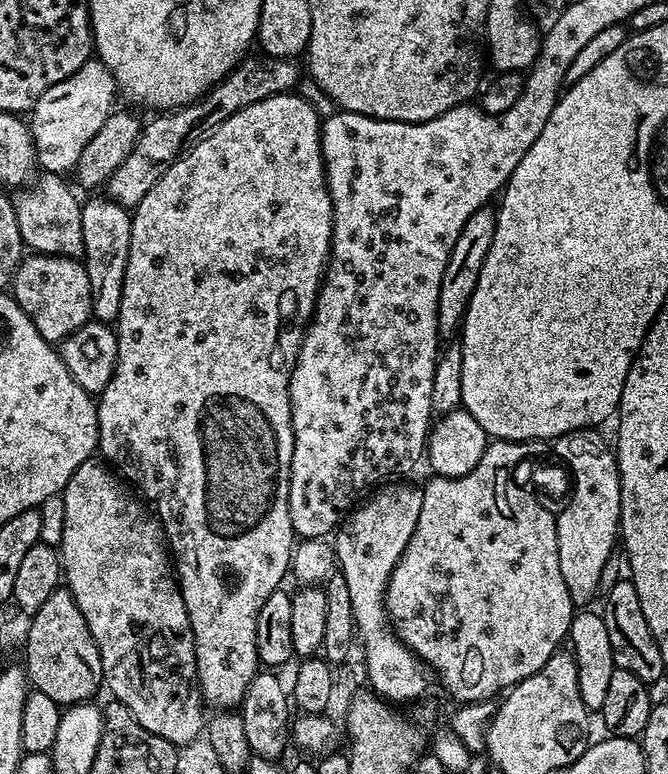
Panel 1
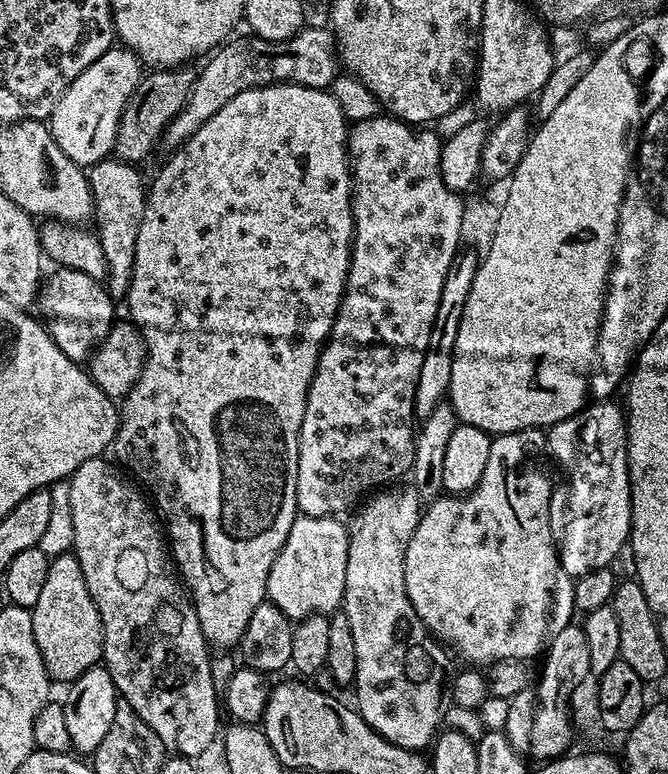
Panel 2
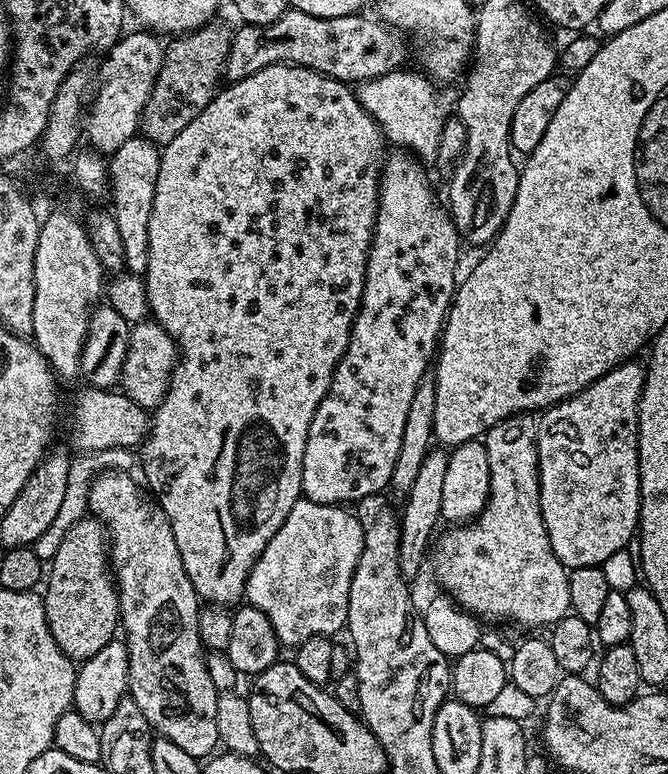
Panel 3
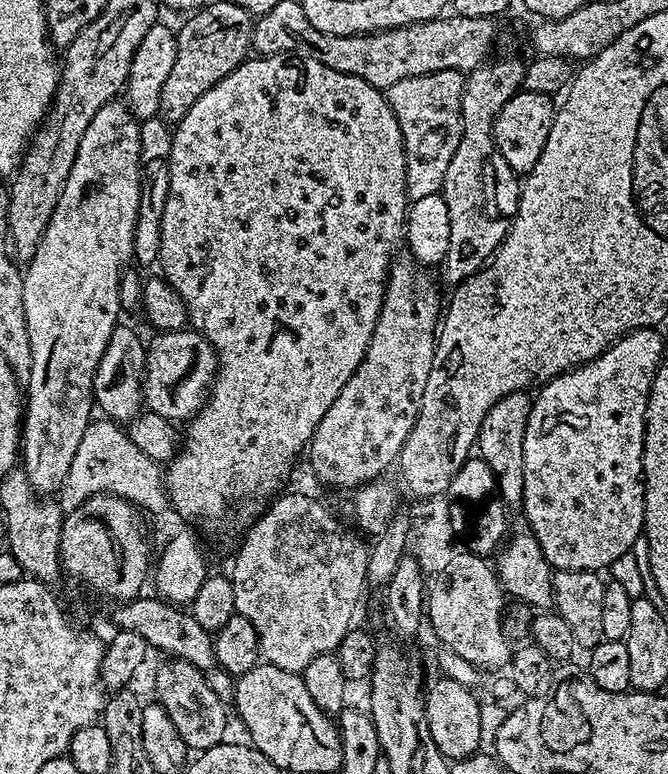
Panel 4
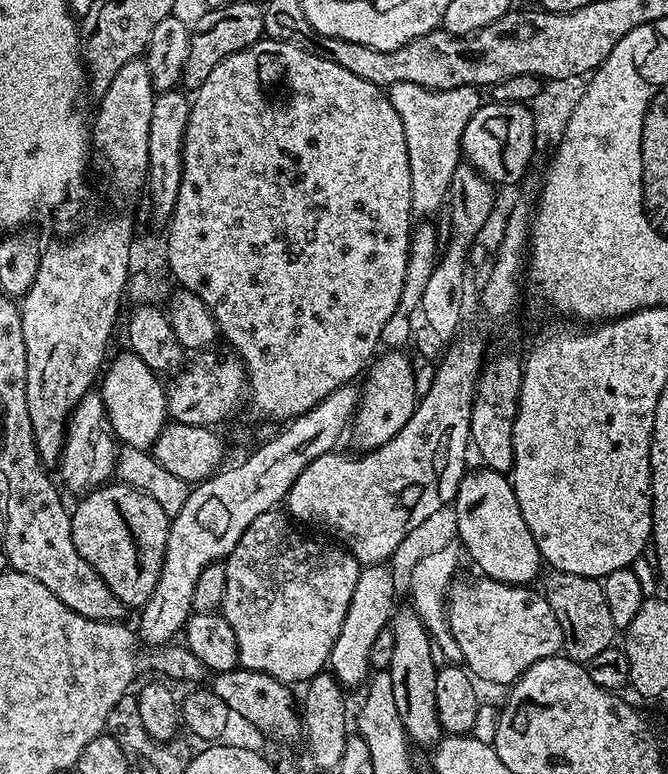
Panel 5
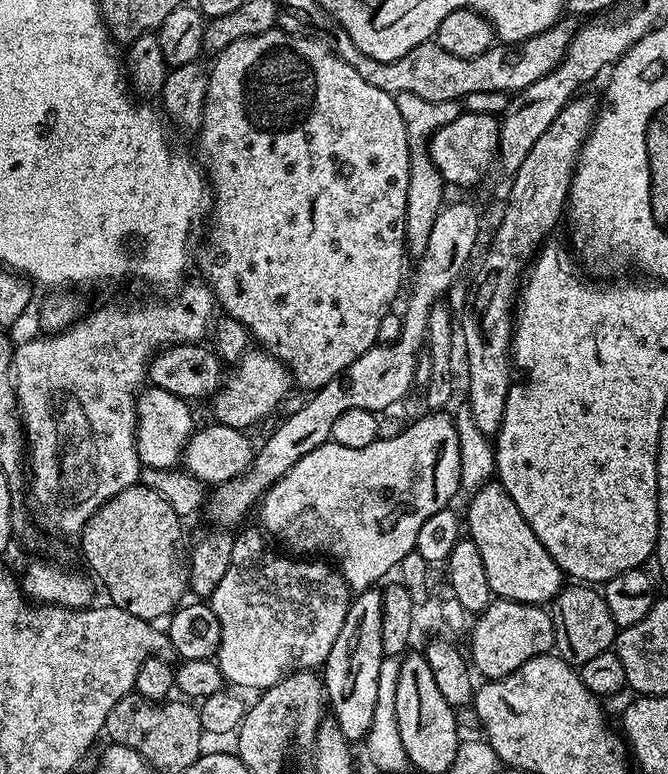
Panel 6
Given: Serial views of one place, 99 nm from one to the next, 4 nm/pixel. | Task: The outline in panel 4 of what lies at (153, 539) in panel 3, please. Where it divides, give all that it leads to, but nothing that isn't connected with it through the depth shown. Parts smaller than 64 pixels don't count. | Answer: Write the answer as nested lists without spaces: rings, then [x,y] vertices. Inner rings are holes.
[[[179,658],[173,659],[171,662],[173,664],[164,664],[156,672],[155,699],[164,707],[166,714],[170,714],[170,722],[174,722],[178,734],[182,734],[182,742],[186,742],[188,749],[203,750],[213,748],[214,745],[221,743],[225,739],[224,731],[228,728],[228,716],[224,713],[225,701],[220,700],[218,694],[214,694],[214,690],[210,690],[210,686],[206,686],[204,673],[194,666],[190,666],[190,662]]]

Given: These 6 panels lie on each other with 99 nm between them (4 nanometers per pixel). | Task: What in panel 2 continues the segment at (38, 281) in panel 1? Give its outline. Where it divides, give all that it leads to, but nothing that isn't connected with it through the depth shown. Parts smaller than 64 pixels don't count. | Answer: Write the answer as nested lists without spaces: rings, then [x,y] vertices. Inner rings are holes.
[[[57,267],[55,271],[49,280],[47,277],[39,286],[39,315],[46,321],[52,341],[58,350],[62,350],[62,354],[66,354],[66,358],[77,362],[87,361],[117,319],[118,313],[112,305],[115,304],[114,298],[101,281],[90,278],[89,274],[64,267]]]

